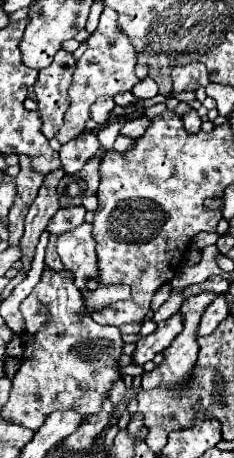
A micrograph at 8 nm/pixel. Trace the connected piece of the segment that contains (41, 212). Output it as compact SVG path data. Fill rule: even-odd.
M58 169L52 175L48 175L38 191L38 197L34 199L34 203L30 205L30 211L26 215L26 231L20 239L20 249L22 249L22 273L30 271L32 259L34 259L34 249L38 245L38 237L42 235L42 231L46 229L48 221L52 219L52 215L58 211L58 193L56 193L56 185L58 181L64 177L64 171Z

